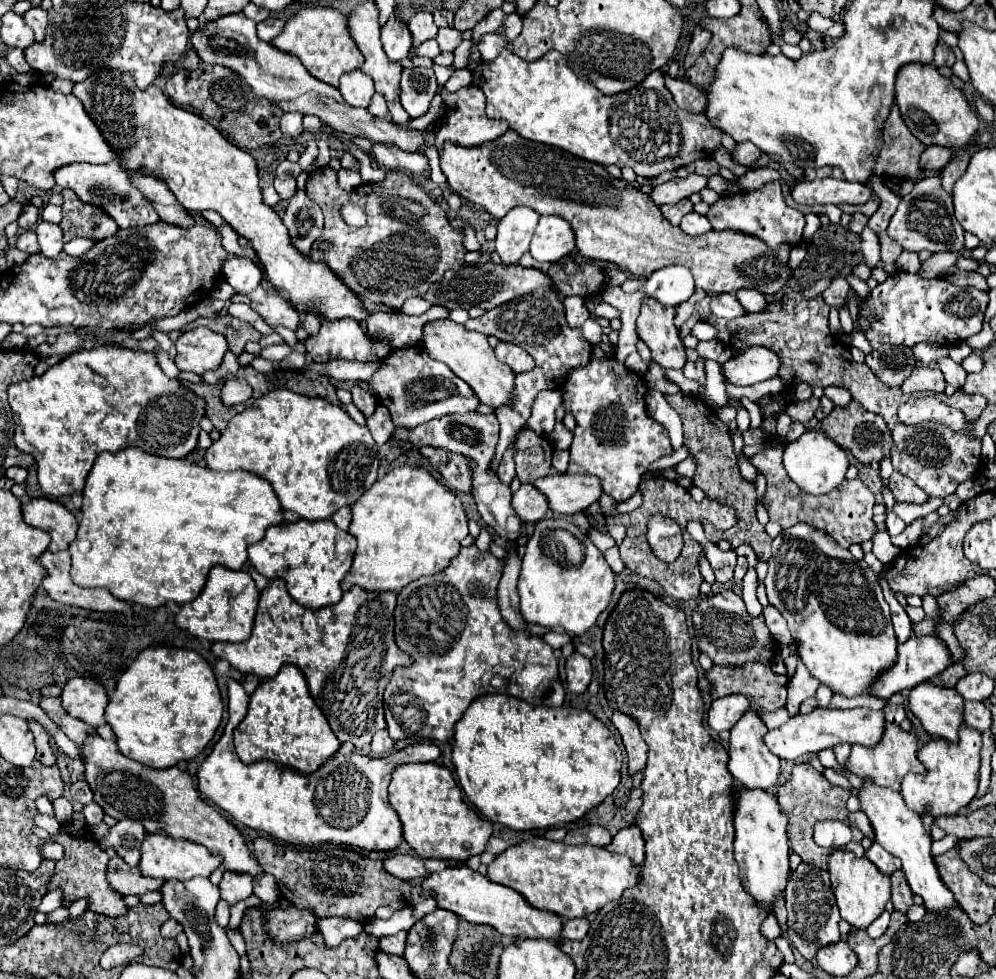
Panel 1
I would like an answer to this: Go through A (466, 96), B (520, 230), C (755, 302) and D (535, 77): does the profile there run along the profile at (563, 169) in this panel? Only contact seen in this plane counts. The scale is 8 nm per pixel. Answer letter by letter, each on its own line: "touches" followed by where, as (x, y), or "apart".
A: touches (473, 145)
B: touches (518, 206)
C: touches (754, 289)
D: touches (556, 146)

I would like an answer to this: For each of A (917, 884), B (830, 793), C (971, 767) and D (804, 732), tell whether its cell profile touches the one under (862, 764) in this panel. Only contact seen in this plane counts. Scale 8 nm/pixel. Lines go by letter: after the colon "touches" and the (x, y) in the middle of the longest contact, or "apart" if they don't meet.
A: touches (879, 785)
B: apart
C: touches (915, 772)
D: touches (877, 743)

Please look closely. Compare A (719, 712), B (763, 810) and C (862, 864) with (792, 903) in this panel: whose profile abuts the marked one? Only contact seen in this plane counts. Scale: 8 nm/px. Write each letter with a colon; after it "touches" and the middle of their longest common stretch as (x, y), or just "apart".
A: apart
B: touches (787, 883)
C: touches (834, 894)

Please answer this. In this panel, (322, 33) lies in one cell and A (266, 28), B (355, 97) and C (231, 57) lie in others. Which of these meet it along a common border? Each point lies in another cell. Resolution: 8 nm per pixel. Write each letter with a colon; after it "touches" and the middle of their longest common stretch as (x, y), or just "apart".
A: touches (281, 31)
B: touches (344, 74)
C: touches (303, 65)

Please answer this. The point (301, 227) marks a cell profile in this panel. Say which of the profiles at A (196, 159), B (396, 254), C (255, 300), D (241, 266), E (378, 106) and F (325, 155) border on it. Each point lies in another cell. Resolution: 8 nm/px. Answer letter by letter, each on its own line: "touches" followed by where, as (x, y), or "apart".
A: touches (291, 239)
B: touches (322, 215)
C: apart
D: apart
E: apart
F: apart

